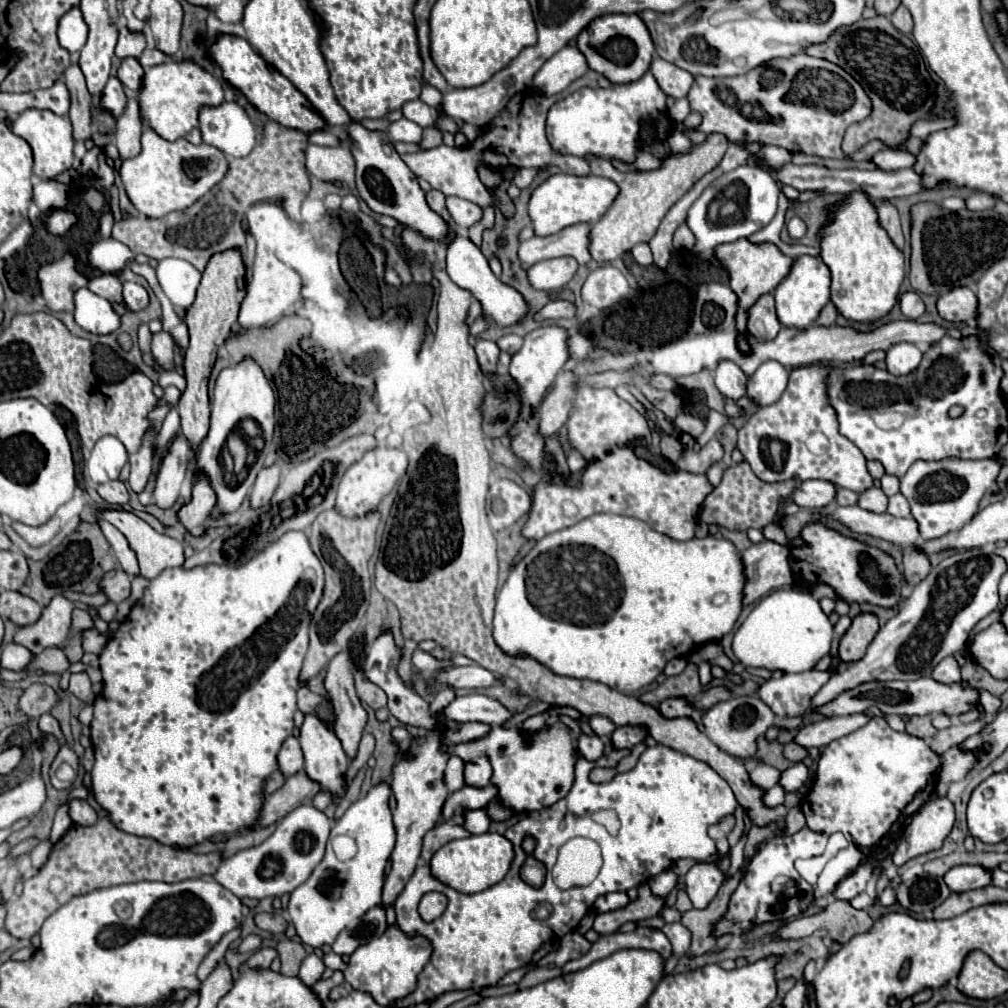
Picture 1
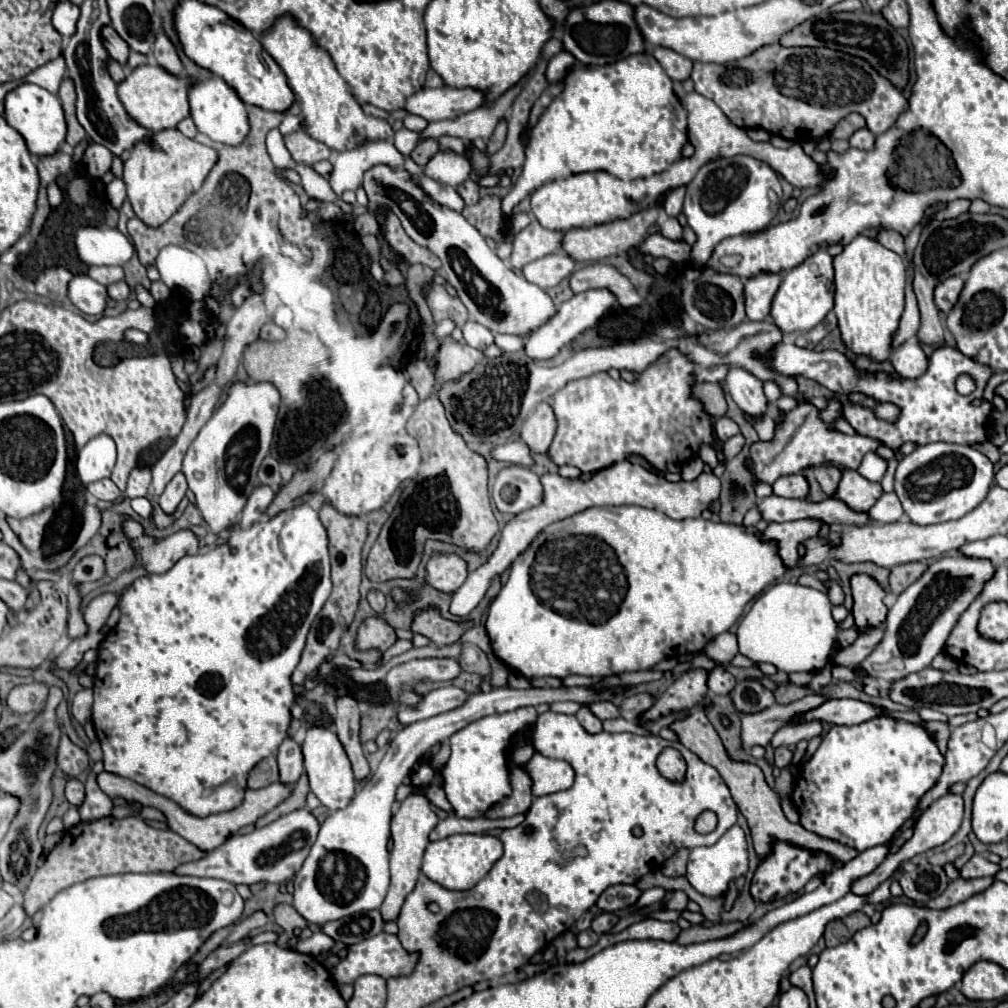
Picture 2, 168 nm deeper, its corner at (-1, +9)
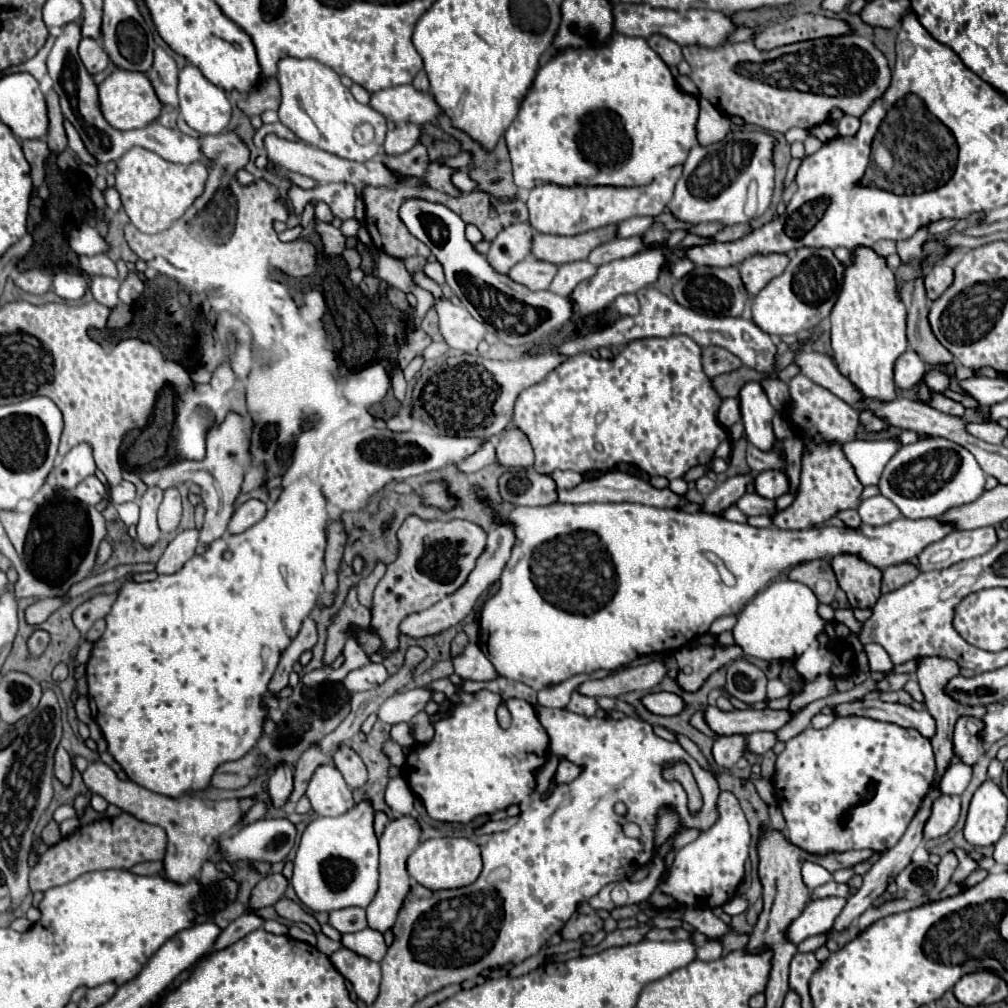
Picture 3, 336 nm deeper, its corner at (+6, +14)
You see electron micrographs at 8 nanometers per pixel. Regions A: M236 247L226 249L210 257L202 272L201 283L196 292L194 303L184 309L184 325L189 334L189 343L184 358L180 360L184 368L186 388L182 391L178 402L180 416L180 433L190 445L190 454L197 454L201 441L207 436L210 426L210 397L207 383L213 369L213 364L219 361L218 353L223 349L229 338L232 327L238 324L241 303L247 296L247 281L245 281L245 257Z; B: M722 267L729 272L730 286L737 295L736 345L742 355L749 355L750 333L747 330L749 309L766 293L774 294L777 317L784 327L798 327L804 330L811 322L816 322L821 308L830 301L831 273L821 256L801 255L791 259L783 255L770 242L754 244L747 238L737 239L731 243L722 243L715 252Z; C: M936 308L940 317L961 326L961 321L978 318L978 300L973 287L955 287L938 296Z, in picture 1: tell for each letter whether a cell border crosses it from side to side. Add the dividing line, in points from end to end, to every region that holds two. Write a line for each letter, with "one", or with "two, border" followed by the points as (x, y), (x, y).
A: one
B: two, border (793, 260), (789, 271), (776, 285), (773, 292)
C: one

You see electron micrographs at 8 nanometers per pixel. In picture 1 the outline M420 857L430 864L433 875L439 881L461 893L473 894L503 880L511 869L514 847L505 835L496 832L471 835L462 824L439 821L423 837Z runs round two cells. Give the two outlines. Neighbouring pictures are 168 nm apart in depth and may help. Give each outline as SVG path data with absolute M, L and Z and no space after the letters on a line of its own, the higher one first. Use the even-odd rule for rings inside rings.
M439 821L436 827L432 827L423 837L420 857L423 861L430 863L433 854L441 849L443 845L446 845L449 841L468 837L469 835L469 832L465 827L462 827L462 824Z
M487 832L449 841L433 854L431 871L439 881L461 893L485 891L503 880L514 860L513 843L505 835Z

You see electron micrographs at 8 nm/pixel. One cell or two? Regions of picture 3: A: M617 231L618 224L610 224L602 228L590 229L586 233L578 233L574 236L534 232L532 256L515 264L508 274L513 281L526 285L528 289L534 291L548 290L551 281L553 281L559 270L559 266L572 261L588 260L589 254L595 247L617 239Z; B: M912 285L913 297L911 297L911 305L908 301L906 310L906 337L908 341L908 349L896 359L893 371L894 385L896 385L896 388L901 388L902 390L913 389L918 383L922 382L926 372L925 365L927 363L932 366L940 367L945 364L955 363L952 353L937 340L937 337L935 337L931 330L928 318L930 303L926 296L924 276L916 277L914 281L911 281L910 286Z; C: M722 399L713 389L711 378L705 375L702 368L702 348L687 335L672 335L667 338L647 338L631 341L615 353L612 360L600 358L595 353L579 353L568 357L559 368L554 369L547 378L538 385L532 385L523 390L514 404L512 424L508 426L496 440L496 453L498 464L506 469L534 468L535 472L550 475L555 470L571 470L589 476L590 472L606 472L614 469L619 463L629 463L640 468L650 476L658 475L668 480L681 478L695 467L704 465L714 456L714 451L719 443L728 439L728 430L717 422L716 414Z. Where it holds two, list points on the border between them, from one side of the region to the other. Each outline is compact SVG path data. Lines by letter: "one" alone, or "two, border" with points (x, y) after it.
A: two, border (532, 256), (548, 260), (558, 266)
B: two, border (908, 348), (912, 348), (926, 363)
C: two, border (511, 425), (516, 426), (527, 437), (533, 450), (533, 466)

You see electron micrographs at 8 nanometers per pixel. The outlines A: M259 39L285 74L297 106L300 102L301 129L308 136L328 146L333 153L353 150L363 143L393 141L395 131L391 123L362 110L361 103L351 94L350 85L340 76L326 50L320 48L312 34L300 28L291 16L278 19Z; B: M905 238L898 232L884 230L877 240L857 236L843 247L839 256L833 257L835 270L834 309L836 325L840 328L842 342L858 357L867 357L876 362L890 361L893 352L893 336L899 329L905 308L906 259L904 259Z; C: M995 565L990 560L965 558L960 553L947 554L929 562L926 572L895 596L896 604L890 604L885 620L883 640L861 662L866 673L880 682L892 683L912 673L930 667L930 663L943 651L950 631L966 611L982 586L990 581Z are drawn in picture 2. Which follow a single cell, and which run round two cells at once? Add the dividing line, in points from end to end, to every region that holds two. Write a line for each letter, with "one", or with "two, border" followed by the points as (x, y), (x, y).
A: one
B: two, border (876, 241), (890, 249), (903, 256)
C: one

